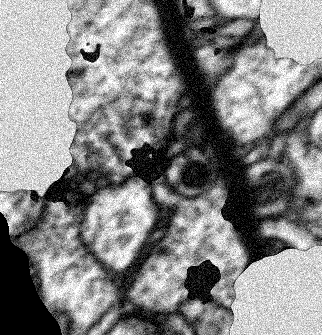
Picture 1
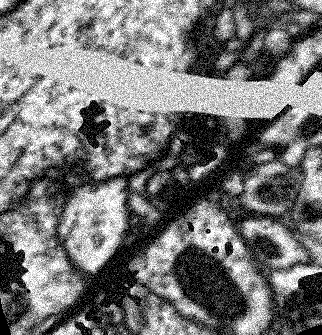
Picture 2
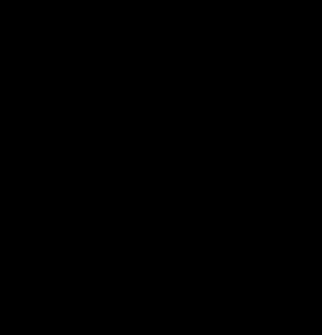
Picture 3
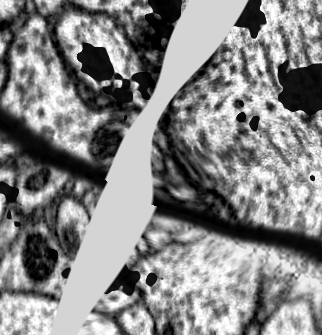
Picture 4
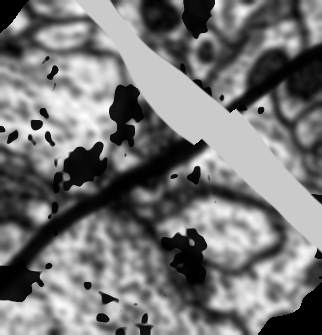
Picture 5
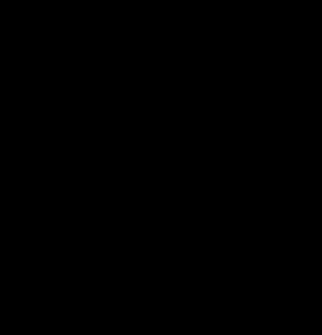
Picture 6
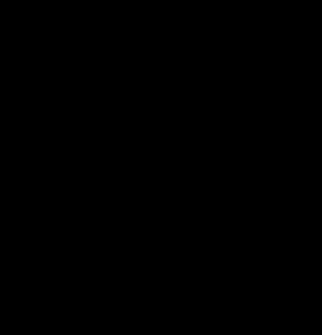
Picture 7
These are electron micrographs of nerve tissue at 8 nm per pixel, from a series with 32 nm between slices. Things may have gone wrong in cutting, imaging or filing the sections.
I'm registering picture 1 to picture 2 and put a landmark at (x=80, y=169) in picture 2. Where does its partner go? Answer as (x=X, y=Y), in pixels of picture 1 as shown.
(x=96, y=175)

